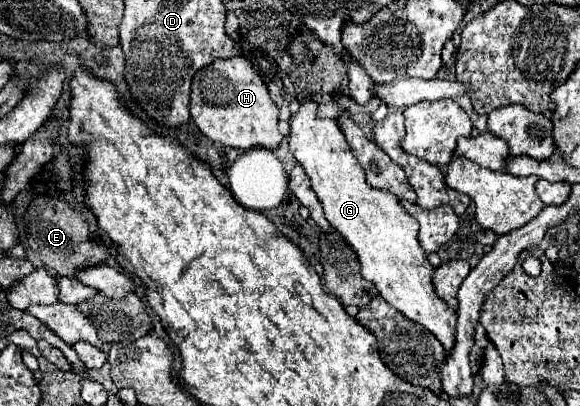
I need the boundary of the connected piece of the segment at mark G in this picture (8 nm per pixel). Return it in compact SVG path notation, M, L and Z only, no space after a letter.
M303 90L295 100L299 102L299 110L289 120L289 150L311 178L313 190L323 204L325 218L357 252L363 278L373 282L379 294L403 316L433 332L445 350L451 352L457 316L455 310L447 308L433 290L433 266L427 262L417 240L417 220L405 212L399 198L391 192L371 188L365 182L365 172L347 146L339 124L329 118L319 118L315 94Z

